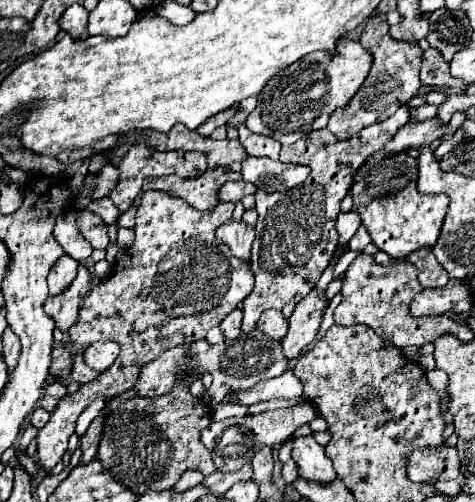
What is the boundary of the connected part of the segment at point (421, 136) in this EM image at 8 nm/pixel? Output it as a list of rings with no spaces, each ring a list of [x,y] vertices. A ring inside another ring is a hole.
[[[433,118],[429,122],[407,122],[403,128],[397,130],[397,134],[383,146],[385,152],[407,152],[407,150],[419,150],[433,142],[435,138],[441,138],[445,134],[445,126],[439,126],[439,122]]]

